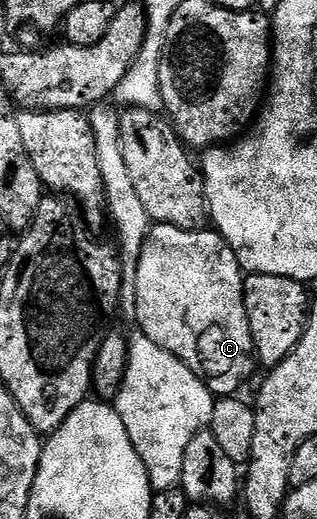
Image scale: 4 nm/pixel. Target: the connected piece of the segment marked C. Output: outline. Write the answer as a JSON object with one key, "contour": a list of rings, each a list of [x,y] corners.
{"contour":[[[154,223],[147,234],[144,241],[143,251],[140,253],[139,271],[136,273],[136,323],[139,323],[141,334],[148,336],[152,341],[156,341],[156,345],[160,345],[164,349],[168,349],[168,353],[172,353],[180,361],[184,361],[184,365],[188,365],[188,369],[192,369],[192,373],[196,373],[196,377],[200,377],[205,381],[207,389],[216,397],[234,397],[239,394],[238,390],[245,385],[250,379],[250,374],[256,368],[256,356],[254,354],[254,342],[252,341],[252,333],[248,325],[248,313],[244,305],[244,293],[242,285],[244,282],[244,272],[234,250],[229,247],[225,239],[213,229],[187,229],[177,227],[176,225],[168,225],[167,223]]]}

